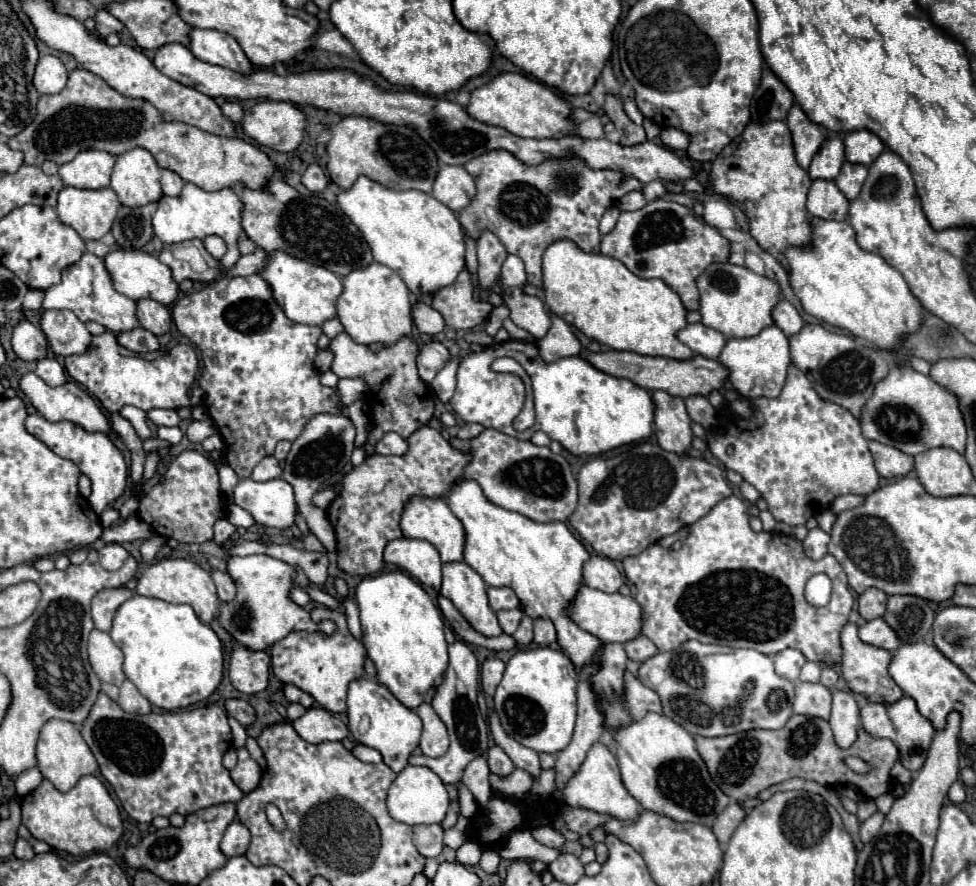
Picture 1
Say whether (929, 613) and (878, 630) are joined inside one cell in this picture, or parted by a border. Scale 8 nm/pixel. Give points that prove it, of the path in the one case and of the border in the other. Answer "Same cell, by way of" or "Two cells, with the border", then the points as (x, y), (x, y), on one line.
Two cells, with the border (883, 617), (883, 620), (885, 620), (885, 622), (889, 625), (889, 628), (891, 628), (891, 630), (895, 632), (897, 638), (902, 642), (902, 644)

